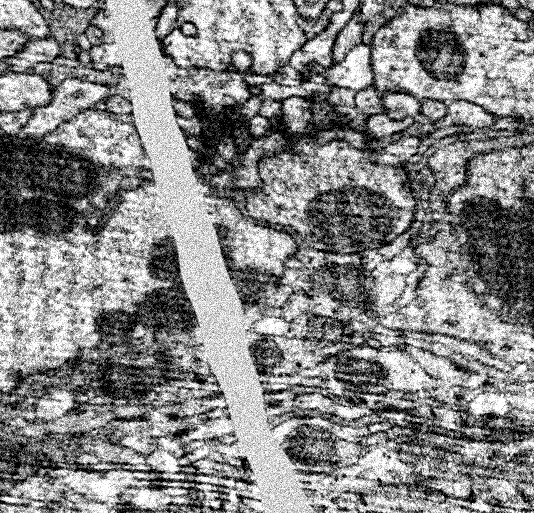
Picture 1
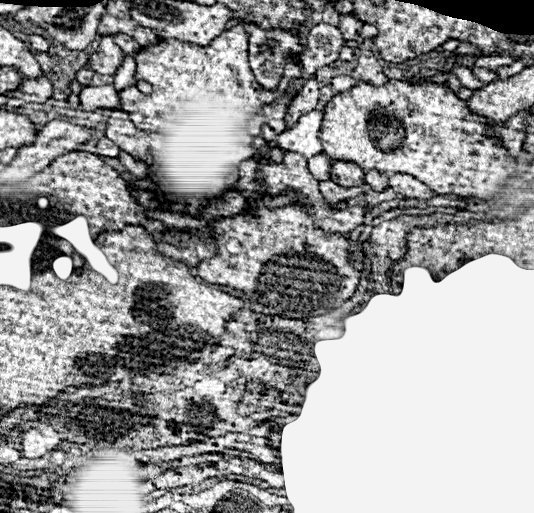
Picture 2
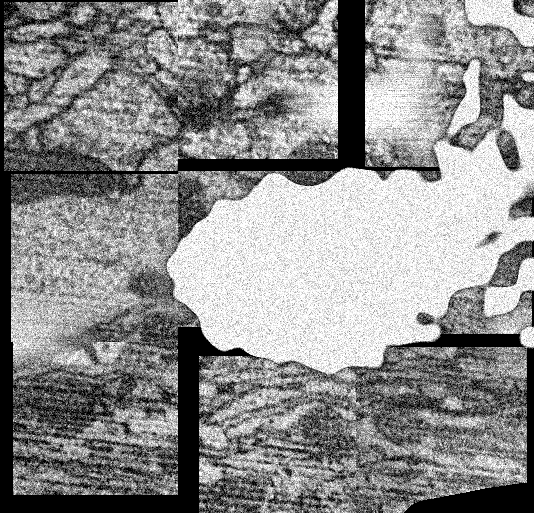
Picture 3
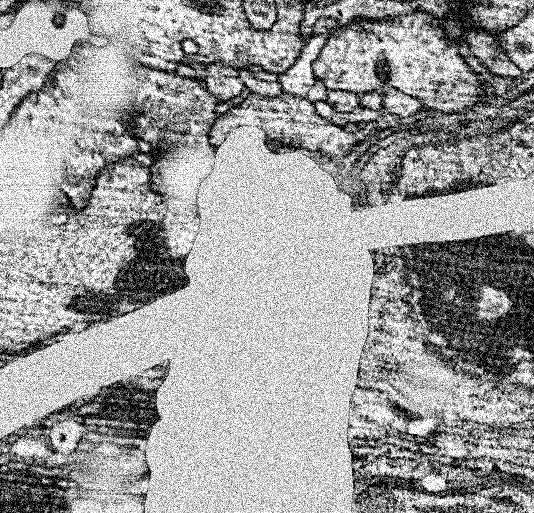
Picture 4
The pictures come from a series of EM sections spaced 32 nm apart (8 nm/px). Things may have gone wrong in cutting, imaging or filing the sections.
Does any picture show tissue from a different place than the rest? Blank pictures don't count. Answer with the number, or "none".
none

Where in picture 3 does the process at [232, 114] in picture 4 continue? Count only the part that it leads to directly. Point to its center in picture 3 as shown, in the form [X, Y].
[314, 75]

